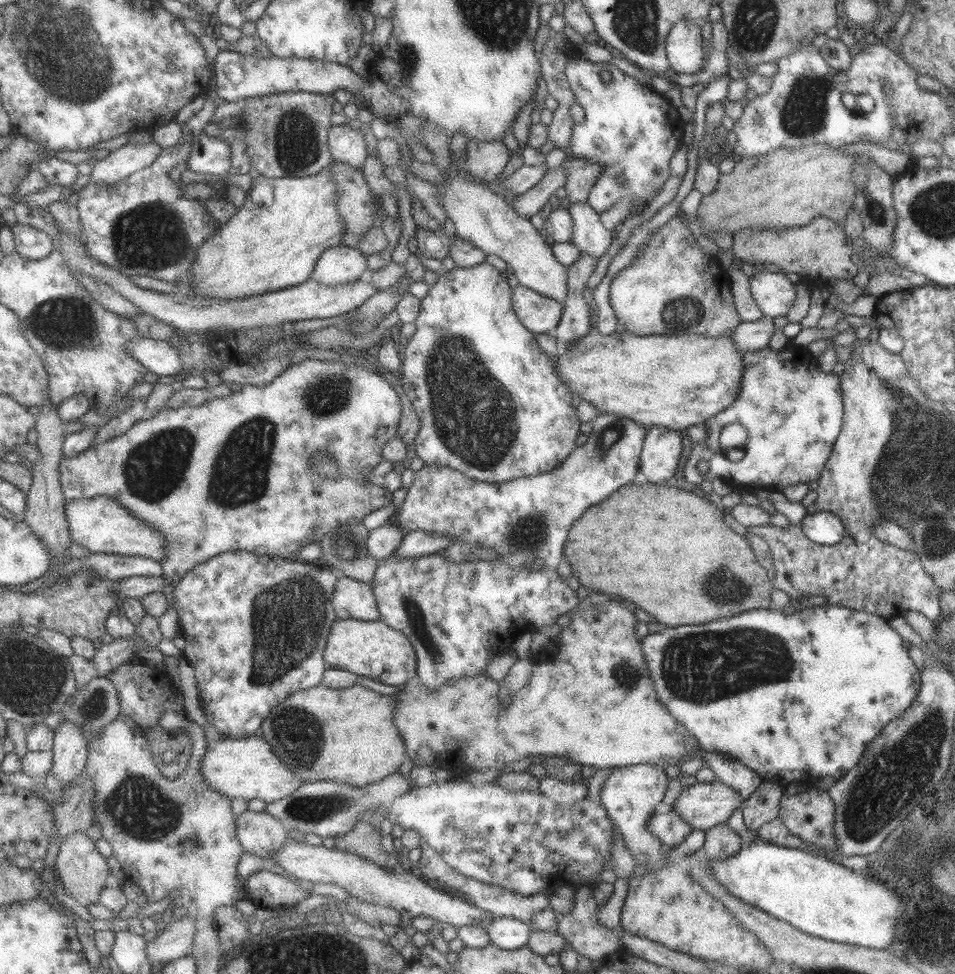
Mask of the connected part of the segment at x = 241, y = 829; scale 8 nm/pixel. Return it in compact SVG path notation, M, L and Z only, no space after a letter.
M246 810L238 816L237 834L247 852L273 860L275 852L283 849L292 832L267 811Z

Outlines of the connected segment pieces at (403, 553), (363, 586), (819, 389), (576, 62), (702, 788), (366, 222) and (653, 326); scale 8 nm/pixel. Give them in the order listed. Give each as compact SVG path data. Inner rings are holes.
M421 530L406 533L403 544L391 554L393 557L415 558L421 555L439 553L454 542L445 535L427 533Z
M341 574L333 603L341 619L381 620L374 587L370 583L361 582L345 574Z
M791 341L779 351L765 347L744 352L742 355L743 366L741 366L741 380L739 380L739 394L727 408L701 423L705 429L705 442L703 445L695 444L684 464L681 476L685 478L686 486L701 484L702 480L712 482L713 478L719 477L732 489L762 487L781 490L792 484L817 480L825 461L831 455L833 443L842 425L844 405L838 375L832 372L829 374L821 372L816 362L817 358L811 355L806 347L795 345ZM731 423L741 424L748 434L747 442L743 447L744 455L740 460L735 461L726 458L725 452L719 448L719 441L717 441L721 428ZM698 460L707 461L709 467L705 473L697 471Z
M574 58L567 64L567 79L575 91L575 102L583 108L584 121L575 124L573 138L569 147L565 149L569 158L587 159L602 165L602 174L588 193L586 204L597 214L607 211L625 197L637 197L637 202L630 210L630 214L639 211L647 204L655 189L659 189L669 174L669 159L673 152L682 144L683 127L685 122L677 114L677 108L669 100L657 93L650 86L641 84L636 79L623 73L612 62L593 63L589 60ZM601 70L608 70L610 79L604 81L599 76ZM617 176L623 178L622 184L617 183Z
M718 781L696 782L682 788L671 810L679 813L691 828L705 831L715 824L725 823L743 802L743 797Z
M333 159L331 168L338 183L339 211L348 227L344 245L358 247L366 233L372 229L374 213L377 212L371 190L363 171L356 170Z
M680 213L659 226L652 235L647 248L619 270L609 284L609 303L617 324L623 327L623 332L641 336L689 333L711 338L731 334L742 320L735 311L727 268L720 265L716 255L705 253L699 248Z

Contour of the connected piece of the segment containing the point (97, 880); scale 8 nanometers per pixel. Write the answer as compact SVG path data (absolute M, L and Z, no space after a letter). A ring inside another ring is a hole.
M85 831L71 834L61 842L59 855L56 858L56 870L67 894L87 907L100 902L99 897L103 889L112 882L107 857L99 851L95 842L96 840L91 840Z

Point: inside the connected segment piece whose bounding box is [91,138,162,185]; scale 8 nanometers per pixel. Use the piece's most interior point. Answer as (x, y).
(123, 162)

